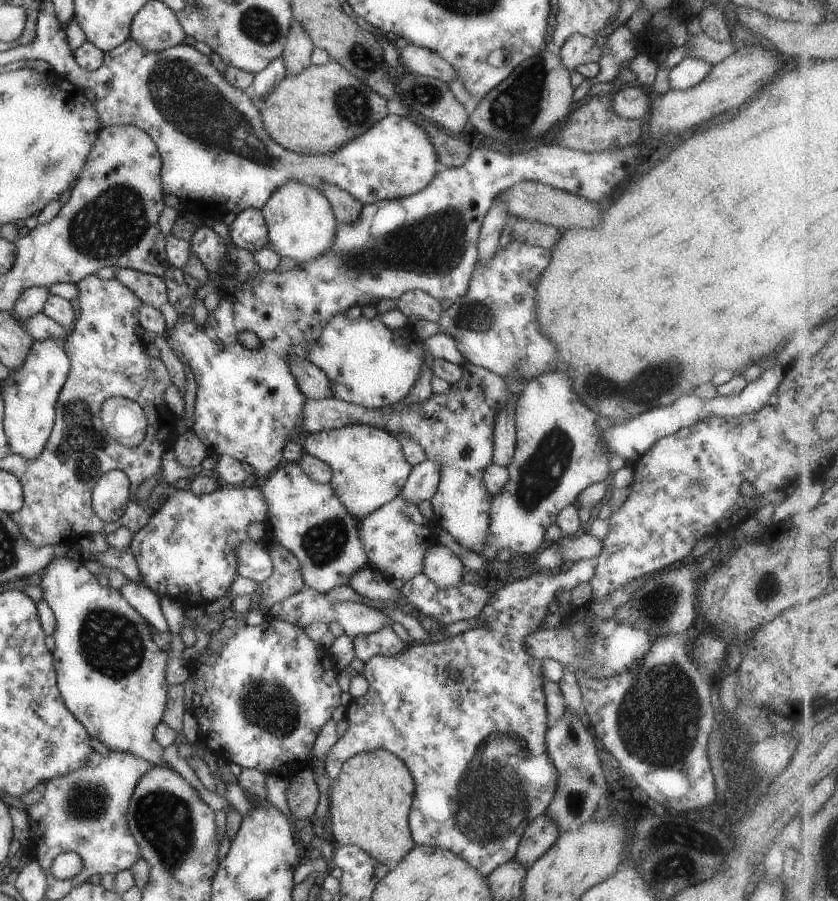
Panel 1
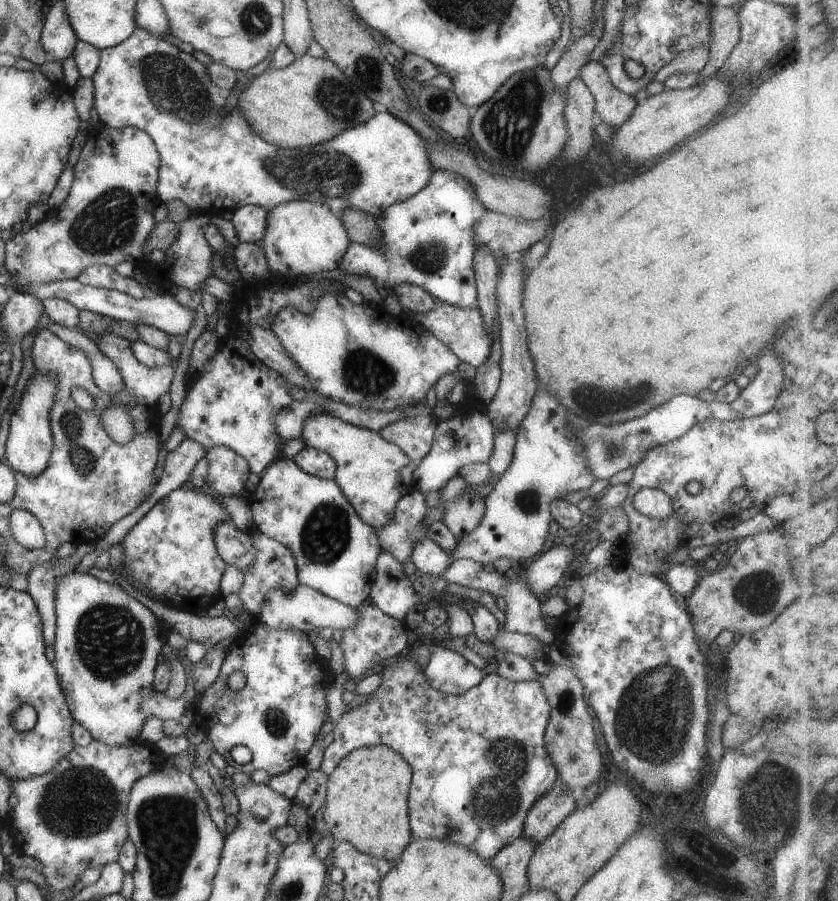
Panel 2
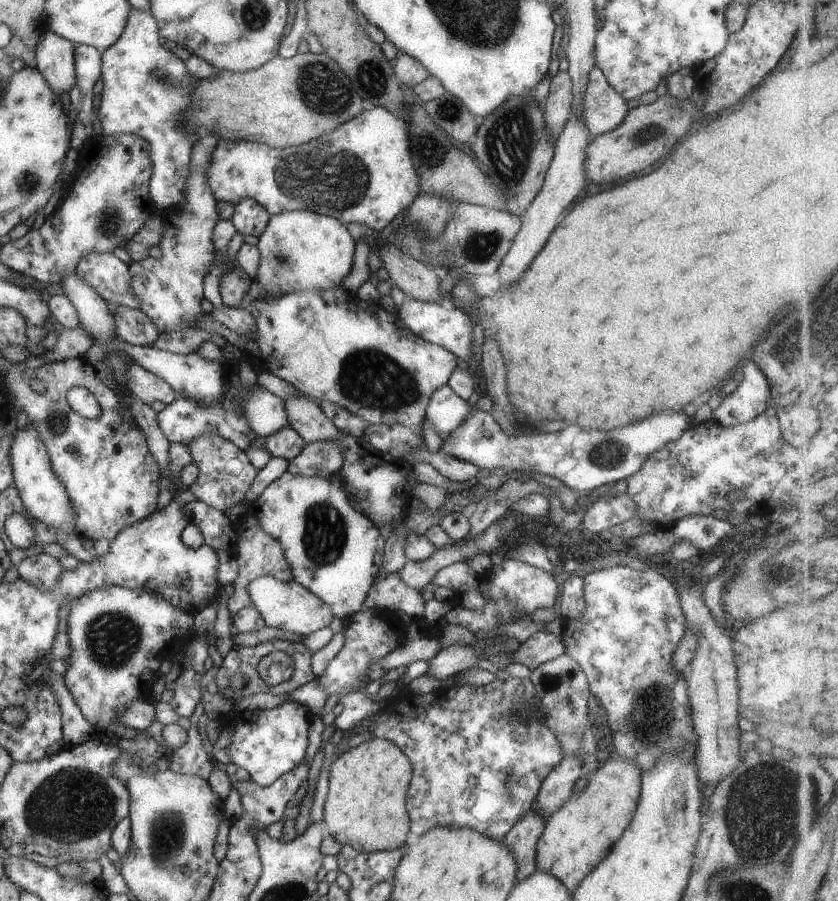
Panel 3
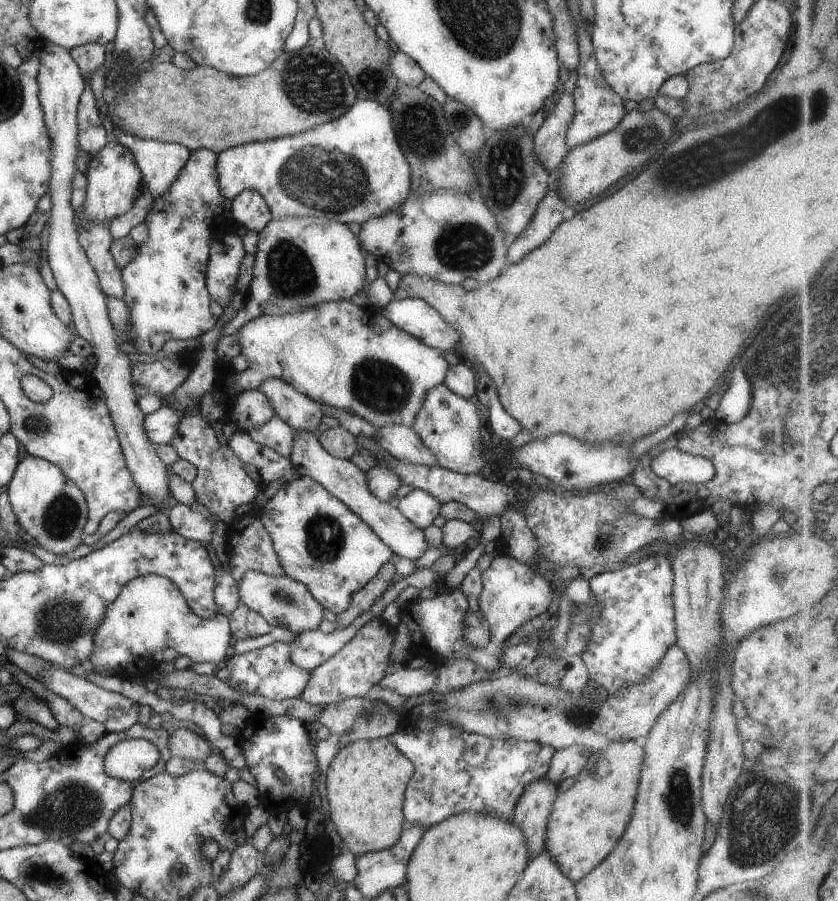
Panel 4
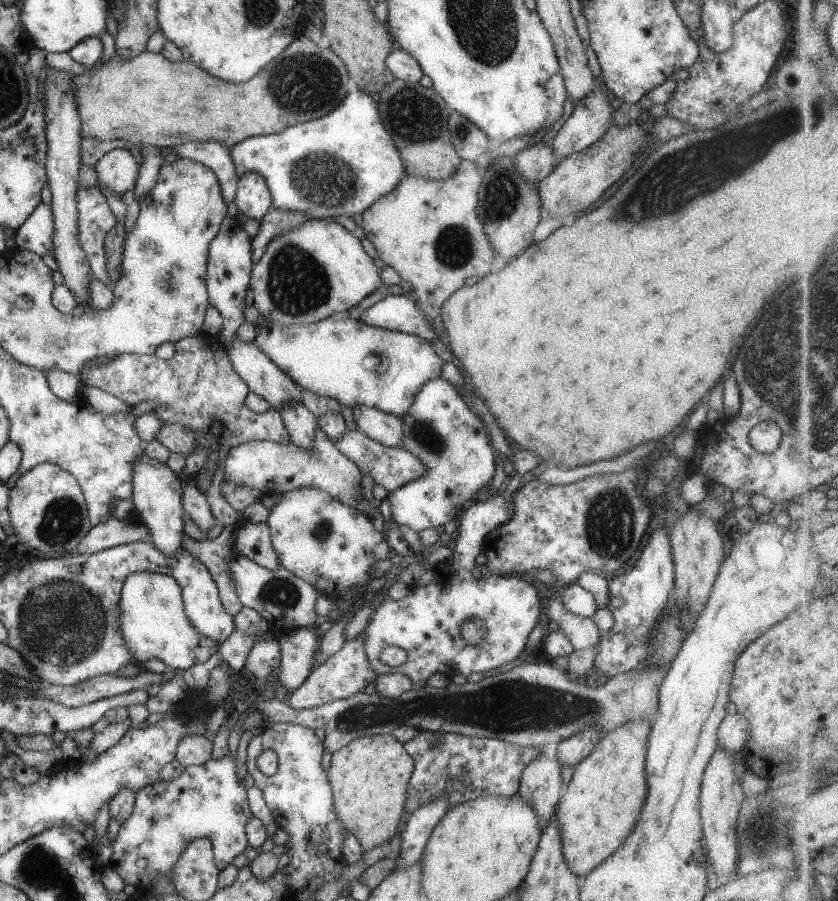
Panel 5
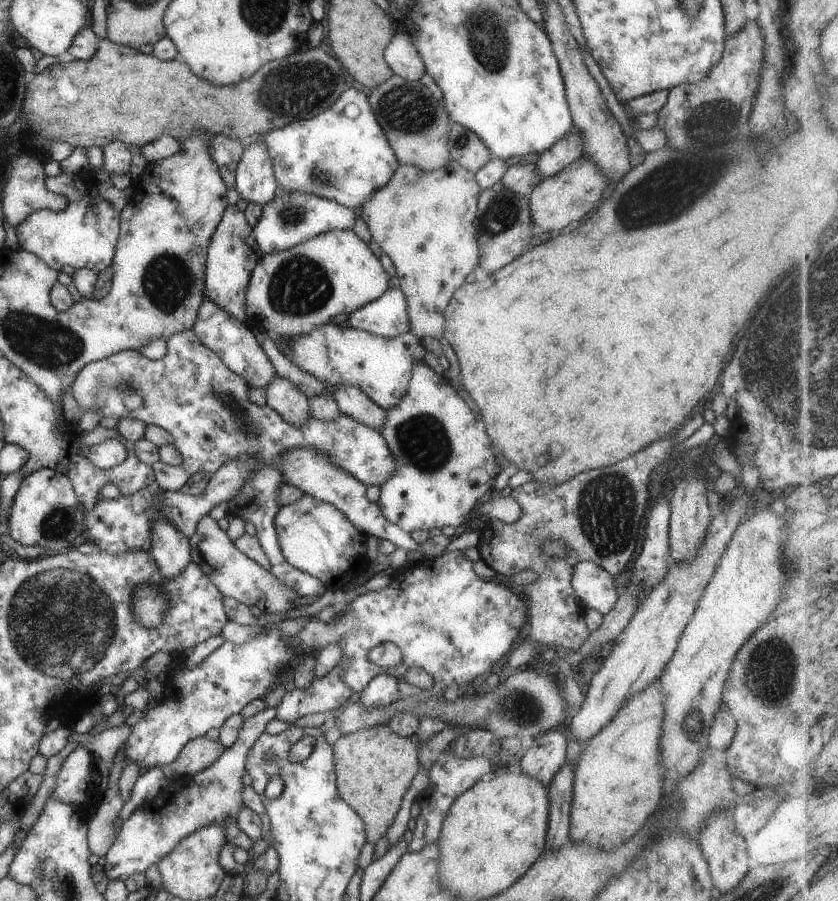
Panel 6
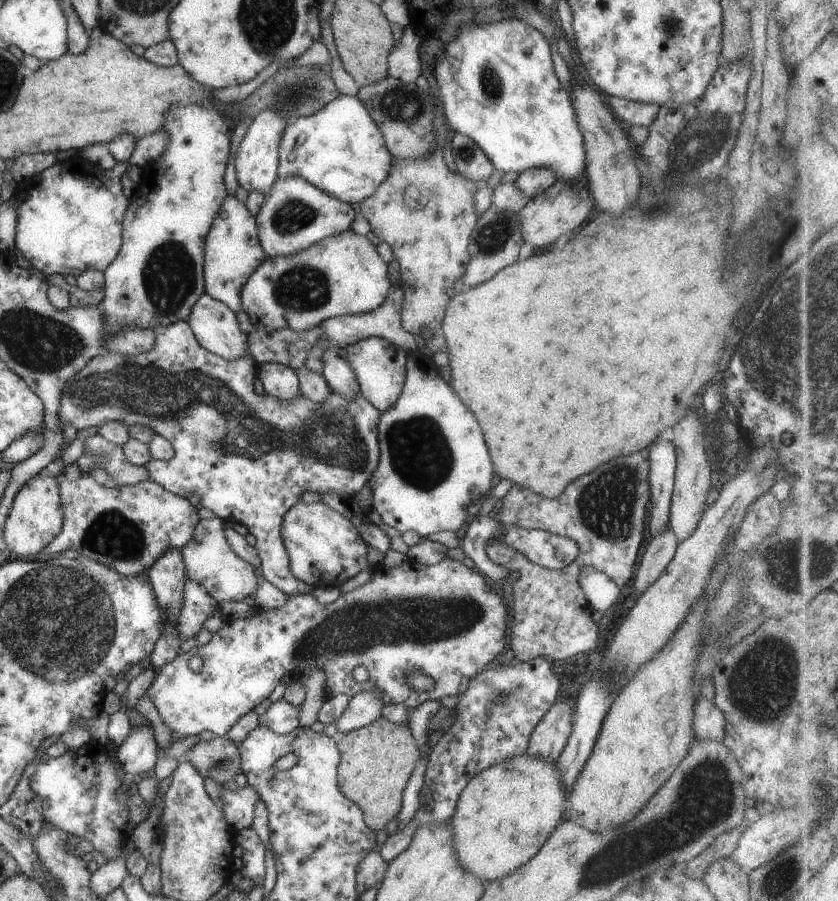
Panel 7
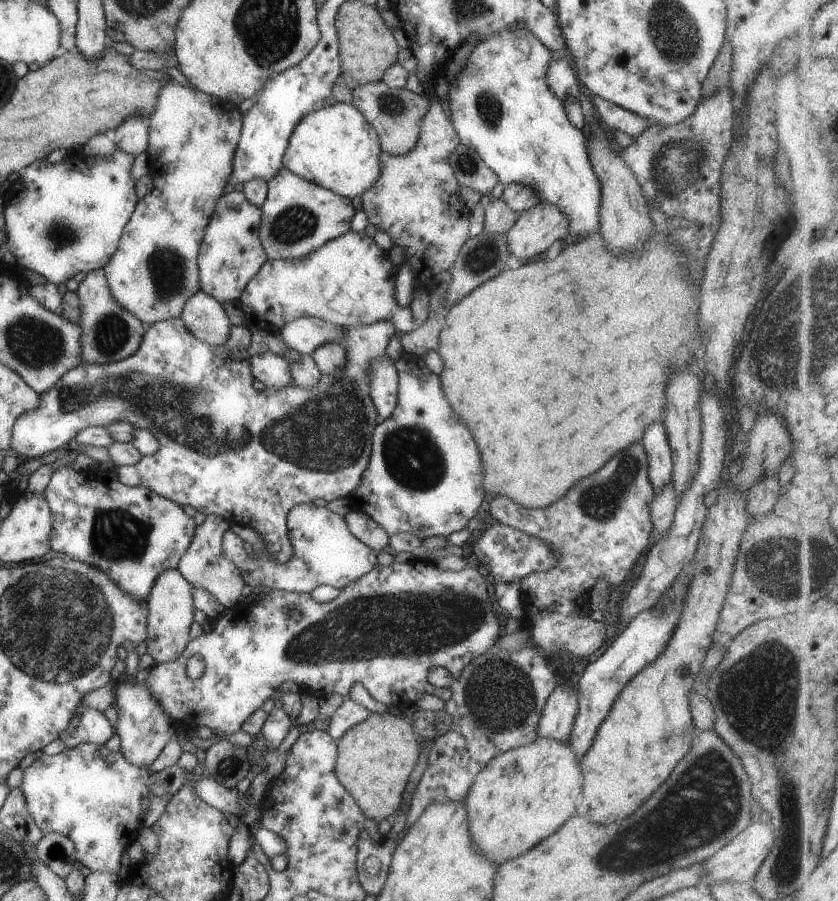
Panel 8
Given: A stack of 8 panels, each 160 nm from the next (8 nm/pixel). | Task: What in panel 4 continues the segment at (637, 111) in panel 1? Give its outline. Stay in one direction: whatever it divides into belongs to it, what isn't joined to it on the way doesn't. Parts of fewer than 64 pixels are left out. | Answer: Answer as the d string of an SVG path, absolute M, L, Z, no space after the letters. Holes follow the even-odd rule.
M583 21L575 29L579 56L575 68L577 80L574 83L573 90L570 92L574 102L574 115L566 130L566 145L569 150L609 132L619 124L621 117L625 113L622 98L611 90L611 87L605 82L601 71L598 69L590 39L589 24Z

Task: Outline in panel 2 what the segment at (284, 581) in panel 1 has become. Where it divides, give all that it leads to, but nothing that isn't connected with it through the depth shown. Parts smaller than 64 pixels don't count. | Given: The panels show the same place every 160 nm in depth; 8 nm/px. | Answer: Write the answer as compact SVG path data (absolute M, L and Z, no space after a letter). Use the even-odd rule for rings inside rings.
M257 531L249 534L249 536L256 550L256 555L250 569L244 574L241 588L237 594L246 614L256 617L261 612L262 602L268 590L281 589L289 592L299 584L299 581L294 558L288 548Z

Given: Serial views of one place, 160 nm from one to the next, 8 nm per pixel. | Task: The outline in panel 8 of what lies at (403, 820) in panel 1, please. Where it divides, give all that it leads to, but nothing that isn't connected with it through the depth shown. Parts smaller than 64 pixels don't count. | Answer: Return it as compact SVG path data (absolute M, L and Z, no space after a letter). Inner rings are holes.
M402 709L402 715L370 713L360 723L353 725L339 738L334 775L339 784L355 800L361 812L371 820L391 818L398 810L401 792L419 756L420 734L411 725L415 709Z

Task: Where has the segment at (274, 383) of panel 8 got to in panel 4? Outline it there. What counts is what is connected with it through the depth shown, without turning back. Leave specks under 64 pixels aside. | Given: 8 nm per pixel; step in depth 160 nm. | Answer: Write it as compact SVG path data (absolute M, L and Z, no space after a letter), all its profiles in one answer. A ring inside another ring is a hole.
M294 430L292 451L288 460L293 465L297 476L308 476L327 489L331 496L339 499L352 510L375 534L389 547L391 552L409 558L418 559L427 549L423 531L397 510L391 503L377 500L367 488L365 474L347 459L333 458L319 444L318 435L307 431Z

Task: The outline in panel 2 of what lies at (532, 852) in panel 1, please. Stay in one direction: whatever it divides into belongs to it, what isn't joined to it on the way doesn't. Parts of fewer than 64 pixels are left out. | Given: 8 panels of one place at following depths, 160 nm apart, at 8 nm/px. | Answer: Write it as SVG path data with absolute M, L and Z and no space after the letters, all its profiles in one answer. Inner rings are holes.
M560 779L552 784L550 790L541 795L526 812L523 830L521 837L528 841L532 841L535 845L543 842L558 825L560 820L563 820L573 809L575 809L575 801L577 795L574 792L567 791L561 784Z

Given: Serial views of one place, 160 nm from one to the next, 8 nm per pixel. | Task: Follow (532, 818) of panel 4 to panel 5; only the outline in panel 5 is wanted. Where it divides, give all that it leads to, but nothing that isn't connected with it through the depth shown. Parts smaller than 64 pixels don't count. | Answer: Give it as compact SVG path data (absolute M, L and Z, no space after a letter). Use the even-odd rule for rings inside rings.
M539 754L522 770L520 776L517 793L534 810L541 830L552 819L555 805L562 793L560 772L561 765L555 757L549 759Z

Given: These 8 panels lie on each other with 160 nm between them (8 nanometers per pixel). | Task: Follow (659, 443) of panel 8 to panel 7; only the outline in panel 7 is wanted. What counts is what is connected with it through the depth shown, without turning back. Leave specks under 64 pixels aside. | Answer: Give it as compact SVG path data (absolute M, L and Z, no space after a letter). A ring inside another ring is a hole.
M659 438L649 451L648 461L650 497L647 506L649 513L647 528L653 538L668 528L670 498L676 471L676 452L673 443Z

